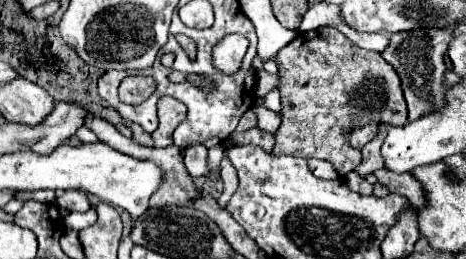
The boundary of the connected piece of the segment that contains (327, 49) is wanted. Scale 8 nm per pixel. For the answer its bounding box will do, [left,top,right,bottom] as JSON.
[255,29,408,177]

